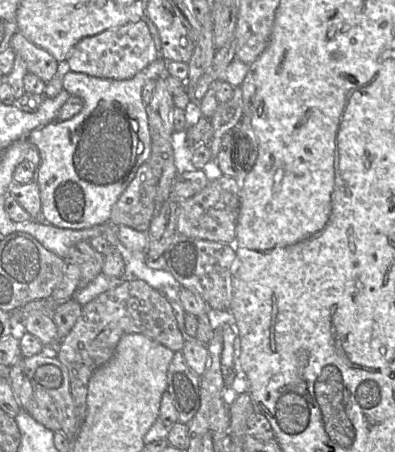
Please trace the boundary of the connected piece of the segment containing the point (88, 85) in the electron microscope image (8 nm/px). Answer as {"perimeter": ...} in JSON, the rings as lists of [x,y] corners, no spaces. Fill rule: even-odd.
{"perimeter":[[[158,58],[127,80],[102,79],[63,69],[63,88],[71,96],[83,100],[81,111],[69,120],[53,121],[25,137],[37,146],[41,157],[36,181],[40,190],[43,221],[58,228],[73,230],[109,223],[113,205],[132,182],[140,166],[150,158],[151,135],[142,90],[148,81],[168,76],[167,63],[163,58]]]}

